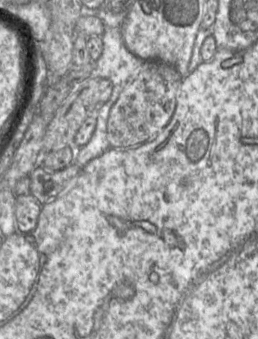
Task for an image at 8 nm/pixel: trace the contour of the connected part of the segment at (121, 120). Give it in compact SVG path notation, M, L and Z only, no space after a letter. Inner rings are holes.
M145 61L137 77L120 93L107 121L107 138L111 147L123 148L143 144L158 134L170 121L176 107L177 93L183 77L171 65Z

